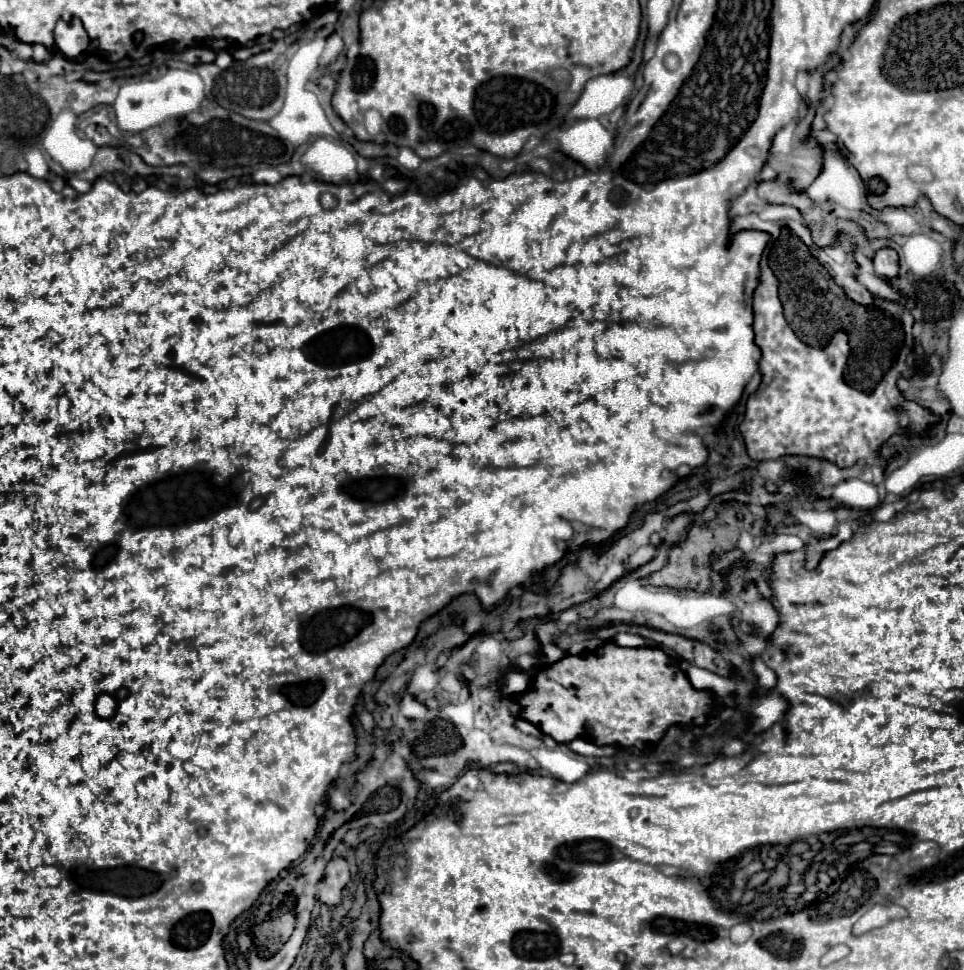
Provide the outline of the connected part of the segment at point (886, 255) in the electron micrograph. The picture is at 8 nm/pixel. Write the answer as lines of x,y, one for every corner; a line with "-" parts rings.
881,248
875,252
873,262
877,264
877,274
891,274
891,270
899,270
895,264
895,250
893,248

